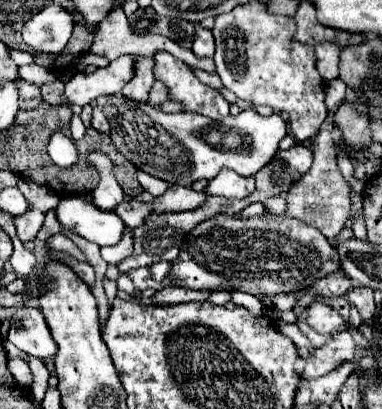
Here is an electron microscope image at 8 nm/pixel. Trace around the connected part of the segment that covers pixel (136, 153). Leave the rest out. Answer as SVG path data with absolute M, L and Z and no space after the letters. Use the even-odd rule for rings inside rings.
M114 94L112 104L104 106L104 114L110 122L114 146L138 170L180 186L192 186L196 180L212 180L222 168L230 168L240 176L256 176L272 162L280 150L280 140L288 134L288 126L280 114L260 116L252 108L216 122L190 112L164 114L156 106L134 104L134 100Z

